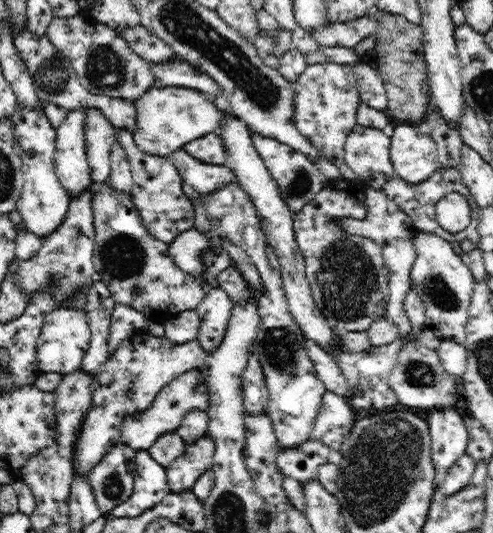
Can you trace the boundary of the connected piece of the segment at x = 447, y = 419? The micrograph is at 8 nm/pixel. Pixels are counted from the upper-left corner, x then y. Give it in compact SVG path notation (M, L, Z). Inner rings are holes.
M455 409L434 410L427 414L431 433L431 463L435 469L433 485L439 487L455 460L466 452L467 429L463 415Z

